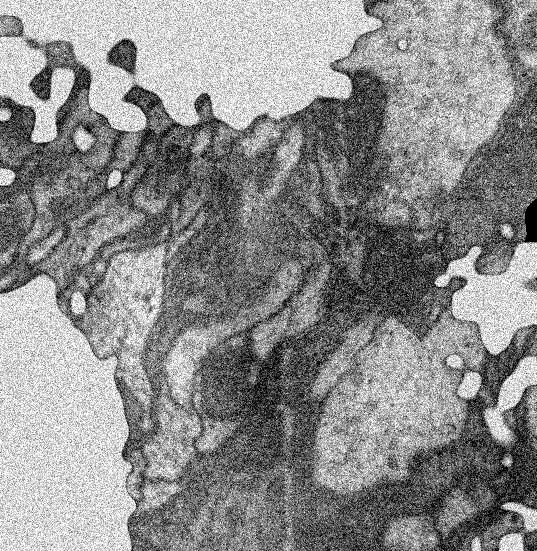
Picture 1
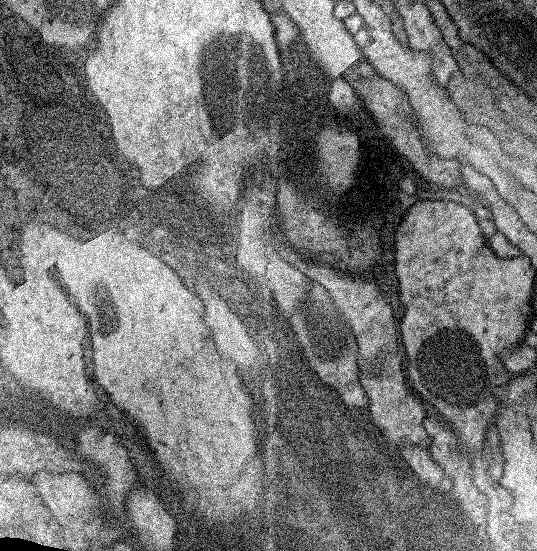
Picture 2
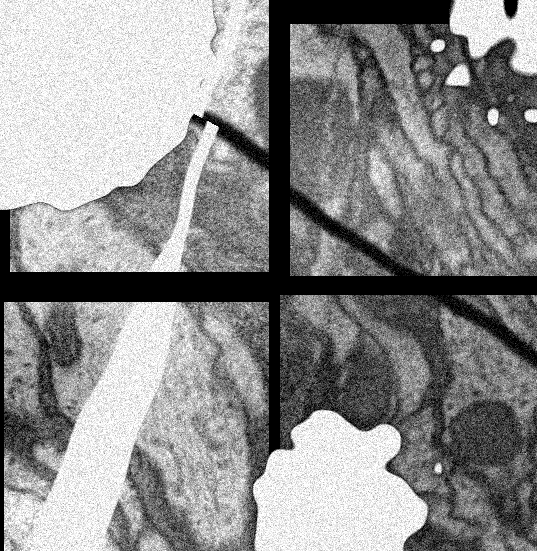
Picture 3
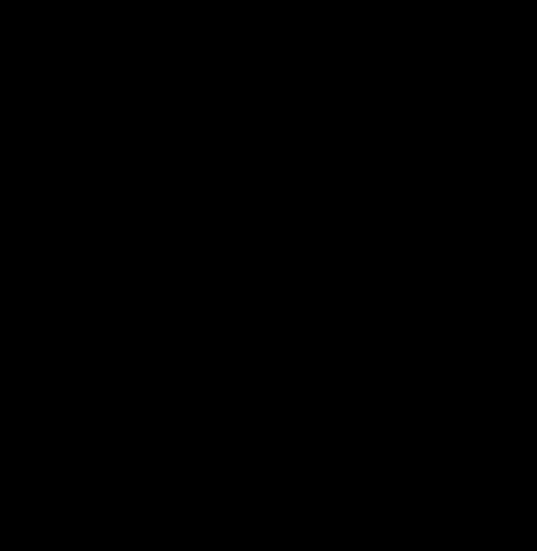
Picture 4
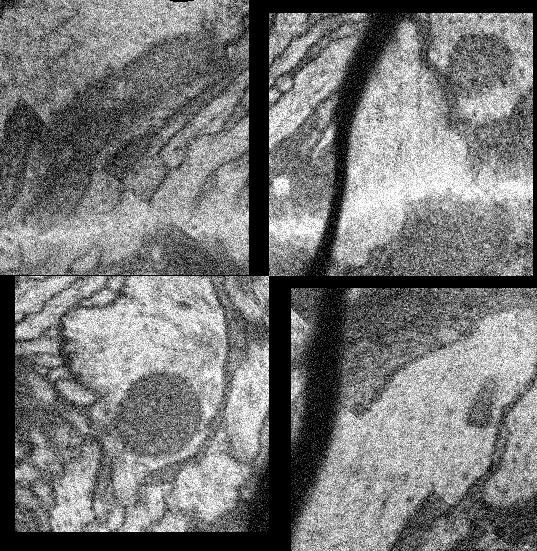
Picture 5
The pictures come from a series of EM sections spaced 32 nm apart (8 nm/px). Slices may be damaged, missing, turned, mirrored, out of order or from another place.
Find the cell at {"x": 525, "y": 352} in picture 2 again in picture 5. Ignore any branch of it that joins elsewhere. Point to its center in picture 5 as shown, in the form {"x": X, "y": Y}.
{"x": 71, "y": 391}

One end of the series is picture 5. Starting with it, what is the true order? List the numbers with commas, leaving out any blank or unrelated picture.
5, 2, 3, 1

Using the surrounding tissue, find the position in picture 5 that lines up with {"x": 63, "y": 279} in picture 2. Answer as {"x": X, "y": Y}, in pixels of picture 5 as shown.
{"x": 531, "y": 373}

